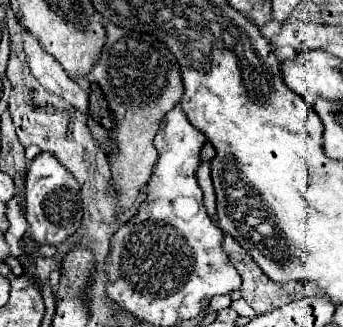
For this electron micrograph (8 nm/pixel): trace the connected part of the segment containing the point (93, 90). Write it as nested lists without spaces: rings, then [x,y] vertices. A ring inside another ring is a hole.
[[[90,84],[90,100],[88,100],[88,108],[90,108],[90,116],[100,124],[104,126],[106,130],[112,130],[114,126],[114,120],[112,120],[112,114],[110,110],[106,108],[106,100],[102,96],[102,90],[98,88],[98,84]]]

